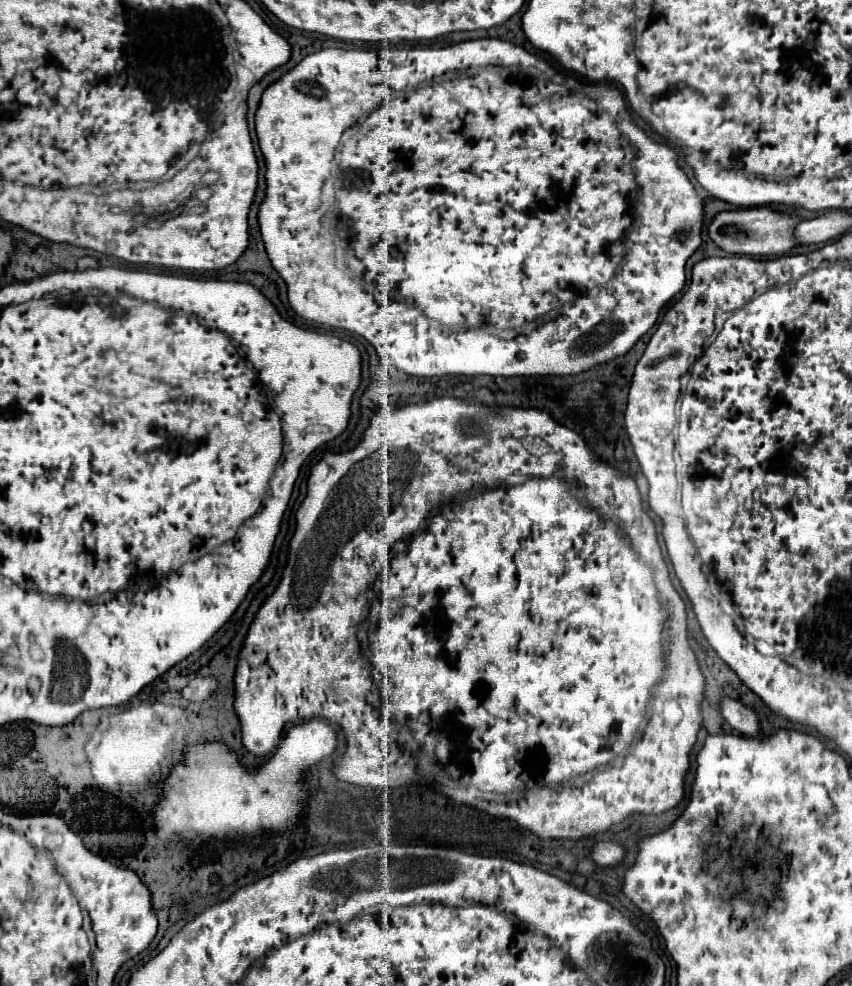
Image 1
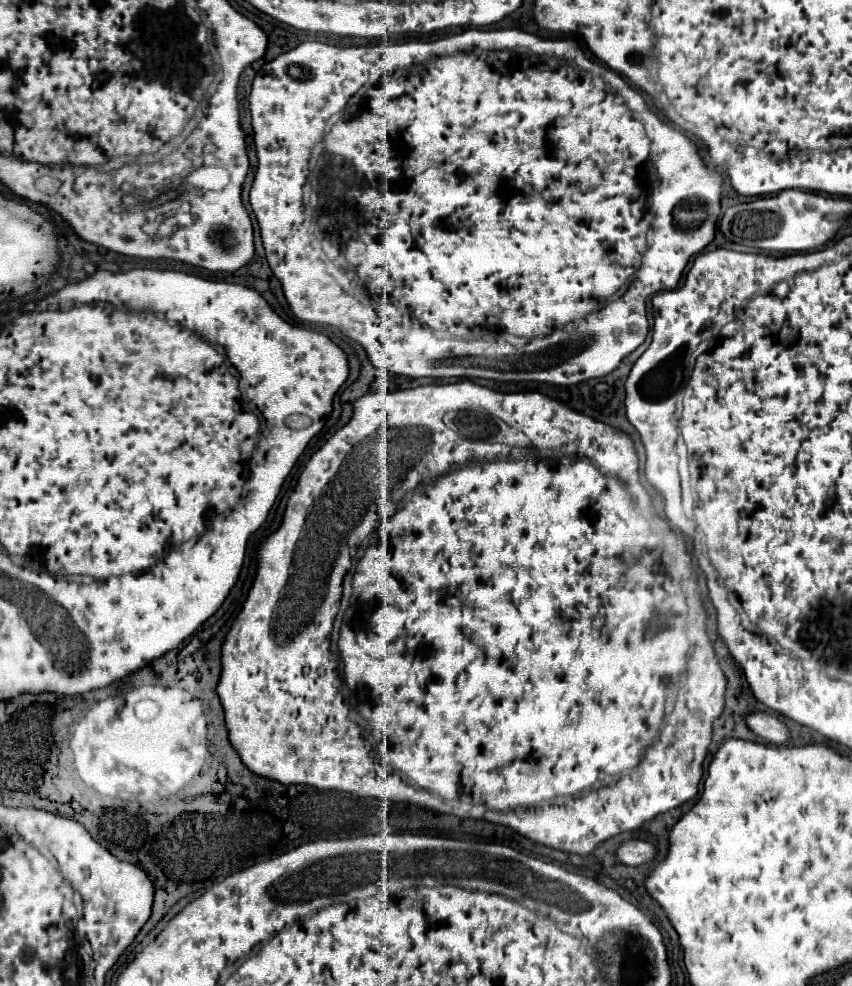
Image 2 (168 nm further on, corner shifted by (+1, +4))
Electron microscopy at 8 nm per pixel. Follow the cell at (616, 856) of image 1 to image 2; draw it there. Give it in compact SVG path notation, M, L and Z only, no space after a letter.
M638 838L632 840L624 840L618 850L616 850L616 858L618 862L626 864L626 866L640 866L648 860L652 860L656 854L656 846Z

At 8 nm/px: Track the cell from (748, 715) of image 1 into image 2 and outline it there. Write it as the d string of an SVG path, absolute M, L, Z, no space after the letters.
M766 712L746 714L744 722L756 736L760 736L762 740L766 740L770 744L782 746L788 740L788 728L778 718L768 716Z

